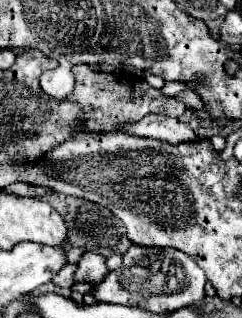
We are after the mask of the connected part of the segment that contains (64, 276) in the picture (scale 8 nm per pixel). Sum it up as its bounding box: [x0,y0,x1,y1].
[53,264,77,288]

